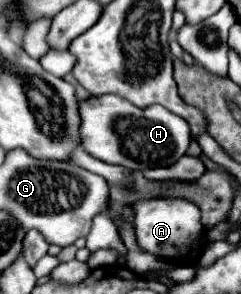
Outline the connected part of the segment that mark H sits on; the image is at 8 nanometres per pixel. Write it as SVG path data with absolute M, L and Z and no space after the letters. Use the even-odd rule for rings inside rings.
M114 94L90 96L78 102L80 112L80 146L94 158L106 164L120 164L130 170L144 170L156 166L170 166L184 156L190 144L190 126L184 118L168 112L164 106L136 108L128 100ZM116 120L118 130L116 130Z

